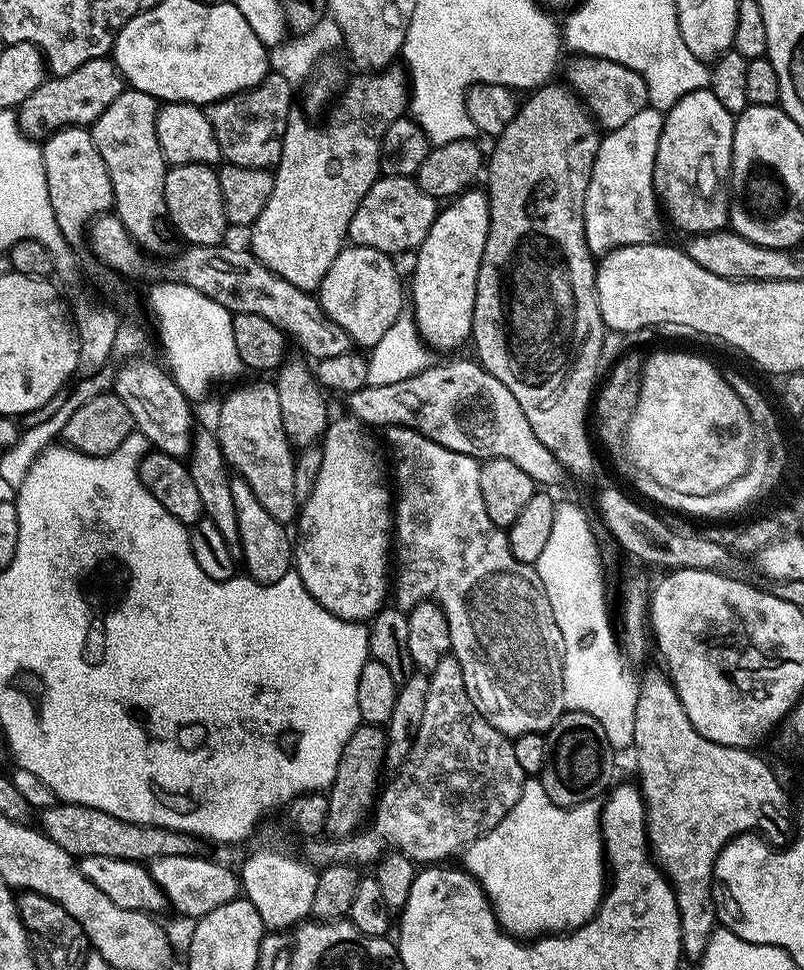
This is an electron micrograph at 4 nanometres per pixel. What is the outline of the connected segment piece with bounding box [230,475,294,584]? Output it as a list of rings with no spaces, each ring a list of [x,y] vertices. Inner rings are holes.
[[[233,475],[230,482],[230,494],[234,494],[234,510],[238,510],[238,534],[243,552],[242,564],[243,567],[244,564],[248,567],[245,568],[247,575],[258,581],[259,584],[278,582],[278,578],[282,578],[294,568],[294,540],[291,535],[288,537],[289,529],[280,524],[278,518],[274,518],[274,514],[270,514],[270,510],[266,510],[266,506],[262,506],[262,502],[258,502],[254,490],[250,490],[250,486],[242,477]]]

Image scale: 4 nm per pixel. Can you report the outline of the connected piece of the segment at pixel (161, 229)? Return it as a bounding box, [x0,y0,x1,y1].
[90,87,174,256]

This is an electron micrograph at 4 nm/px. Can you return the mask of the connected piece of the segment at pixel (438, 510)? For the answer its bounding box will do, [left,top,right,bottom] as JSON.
[388,427,565,738]

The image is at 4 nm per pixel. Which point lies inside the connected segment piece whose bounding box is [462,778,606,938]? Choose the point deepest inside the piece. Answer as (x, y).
(527, 865)

